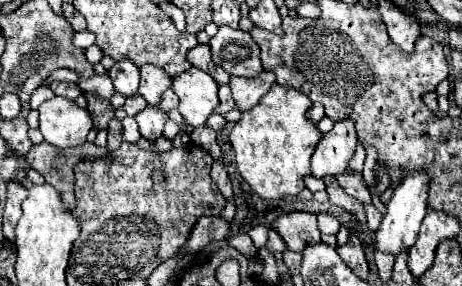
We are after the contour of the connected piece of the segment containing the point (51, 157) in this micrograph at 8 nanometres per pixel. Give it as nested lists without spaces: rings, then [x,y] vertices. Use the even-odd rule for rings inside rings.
[[[41,143],[33,145],[24,156],[25,160],[37,169],[47,183],[61,189],[63,201],[69,209],[75,209],[73,197],[73,167],[77,161],[83,159],[101,159],[109,151],[107,147],[97,147],[95,143],[79,145],[77,149],[57,149],[55,145]]]

